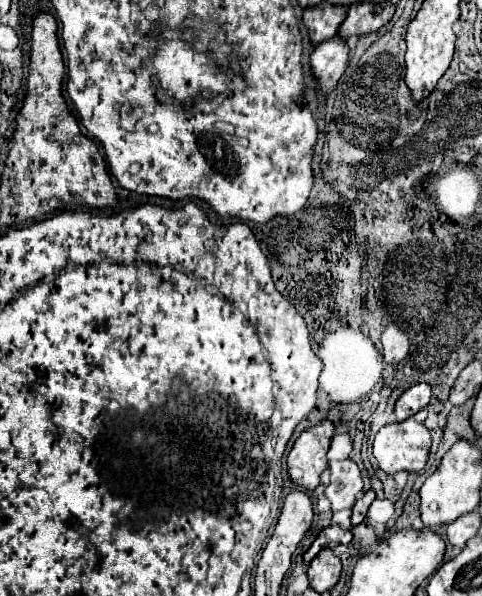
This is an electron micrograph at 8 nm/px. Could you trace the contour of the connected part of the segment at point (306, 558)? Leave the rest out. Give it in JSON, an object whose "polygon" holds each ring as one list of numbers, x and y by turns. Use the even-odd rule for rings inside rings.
{"polygon":[[327,526,327,528,323,528,321,532,319,532,319,536,315,538,315,542,311,544,311,548,303,554,303,562,305,564,309,564,323,548,335,548,335,546,339,546,339,544,349,544,351,542,351,532,349,530,343,530,343,528,339,528,339,526]]}

